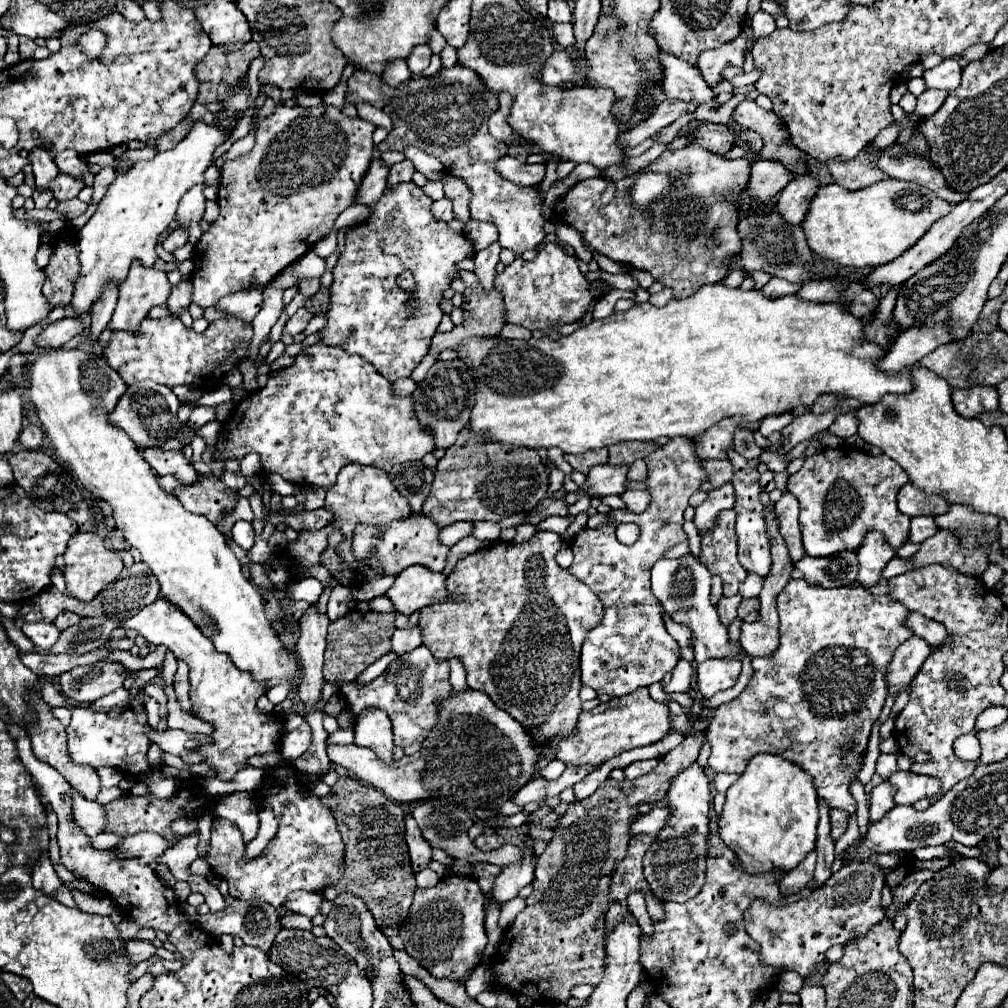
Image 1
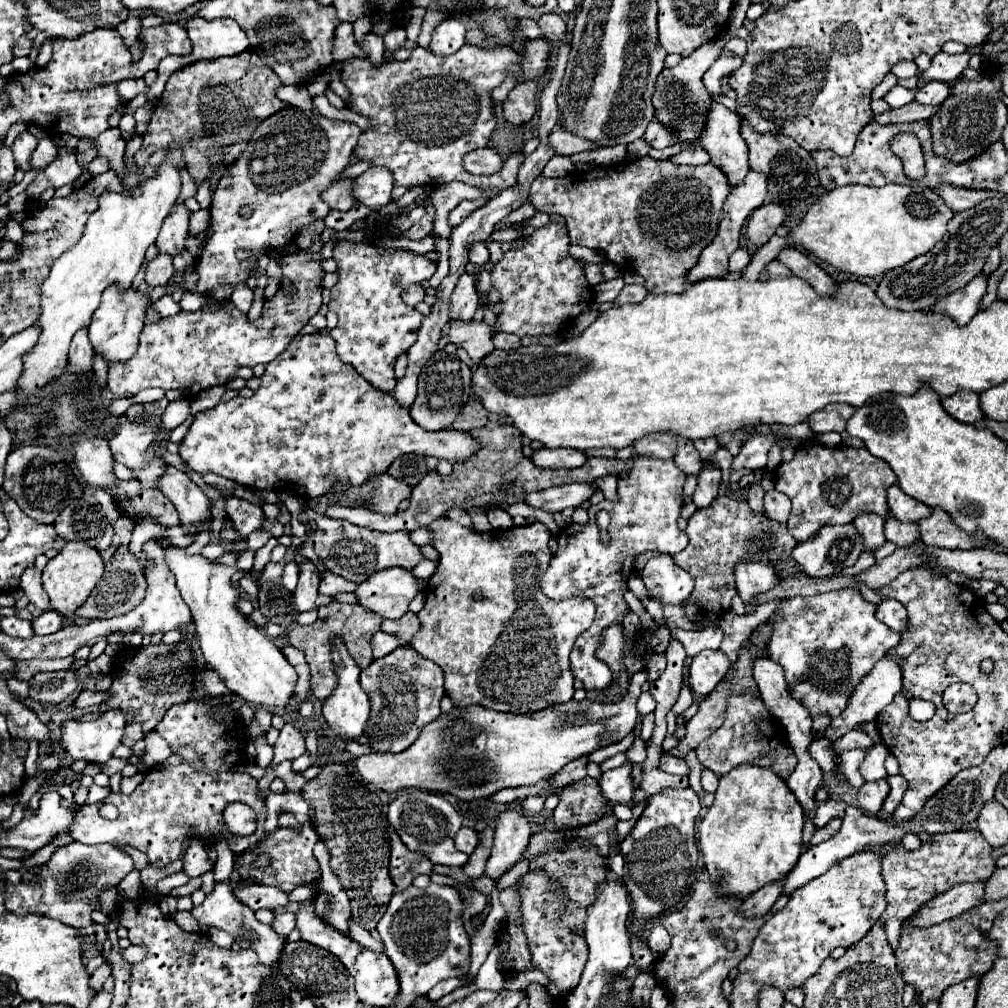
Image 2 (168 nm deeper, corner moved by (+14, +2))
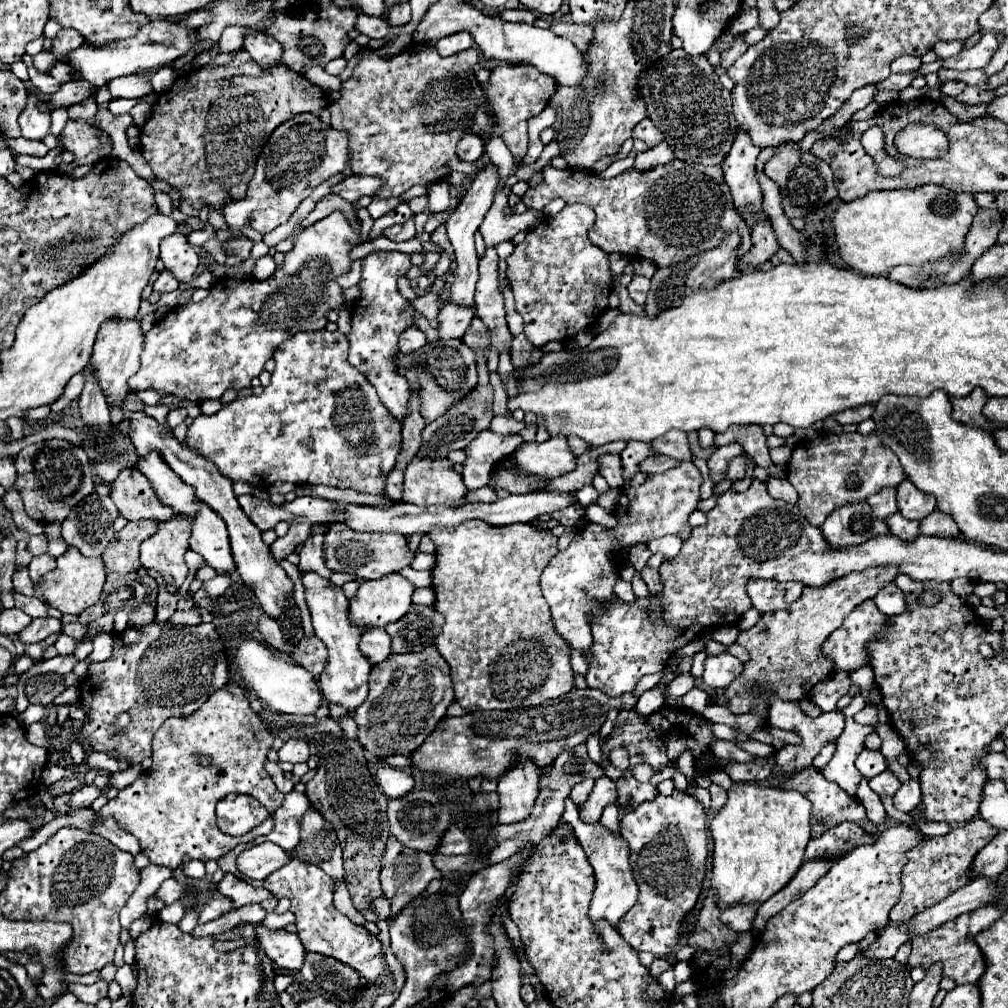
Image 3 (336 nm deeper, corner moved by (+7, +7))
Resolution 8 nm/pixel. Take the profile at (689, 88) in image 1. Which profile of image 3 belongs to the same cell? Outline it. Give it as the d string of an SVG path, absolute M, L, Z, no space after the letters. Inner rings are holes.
M737 129L733 145L721 163L735 207L751 203L753 211L761 211L761 187L755 171L755 159L759 151L761 149L753 145L749 133Z

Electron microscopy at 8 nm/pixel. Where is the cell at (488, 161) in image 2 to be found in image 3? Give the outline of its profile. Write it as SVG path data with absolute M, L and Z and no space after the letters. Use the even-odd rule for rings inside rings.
M467 135L467 137L463 137L463 141L459 141L457 153L459 153L459 157L463 161L473 161L475 163L475 161L479 161L483 157L485 143L477 135Z

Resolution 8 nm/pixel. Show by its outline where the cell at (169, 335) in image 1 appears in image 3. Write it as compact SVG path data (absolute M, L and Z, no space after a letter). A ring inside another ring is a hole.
M331 213L331 217L325 217L323 221L317 221L315 225L301 231L293 243L293 249L285 255L283 267L277 267L277 271L267 281L221 279L213 283L209 295L203 301L175 307L149 331L149 343L141 353L141 369L129 379L129 391L137 393L143 389L155 389L201 403L205 399L219 399L231 387L249 387L251 379L263 371L265 361L273 357L273 351L285 339L297 333L297 327L299 331L323 329L327 325L327 313L343 303L343 289L337 285L335 277L349 271L349 251L353 245L357 245L357 235L359 233L347 225L343 213Z

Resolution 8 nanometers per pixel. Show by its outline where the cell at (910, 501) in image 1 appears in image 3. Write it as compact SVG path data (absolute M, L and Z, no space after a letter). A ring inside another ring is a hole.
M905 479L897 487L897 505L903 517L921 521L923 517L935 511L935 497L915 489L915 485L911 485L911 481Z

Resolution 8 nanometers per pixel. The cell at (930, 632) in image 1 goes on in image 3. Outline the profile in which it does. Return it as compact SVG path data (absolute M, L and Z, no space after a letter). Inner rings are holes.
M889 583L885 589L881 589L881 591L875 595L873 601L875 601L875 605L879 607L879 611L881 611L883 615L887 615L887 617L899 615L899 613L903 613L903 611L907 609L907 605L905 605L905 595L903 595L903 591L897 589L895 583Z

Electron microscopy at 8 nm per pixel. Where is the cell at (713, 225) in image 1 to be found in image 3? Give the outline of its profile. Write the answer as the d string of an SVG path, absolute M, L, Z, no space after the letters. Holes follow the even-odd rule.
M675 159L647 171L631 167L613 179L603 179L593 171L559 171L547 165L543 167L543 183L527 189L523 203L529 209L543 209L557 197L569 205L589 205L595 211L597 219L589 229L593 245L601 247L605 253L647 259L657 269L713 249L727 233L739 231L745 241L749 237L749 227L733 205L721 167L705 167Z

